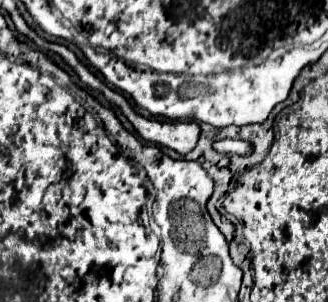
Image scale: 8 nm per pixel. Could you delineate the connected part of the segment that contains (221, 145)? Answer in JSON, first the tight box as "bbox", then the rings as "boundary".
{"bbox":[213,138,253,156],"boundary":[[[241,138],[217,140],[217,142],[213,142],[213,148],[215,148],[217,152],[223,152],[223,154],[239,154],[239,156],[245,156],[245,154],[251,154],[251,152],[253,152],[251,142],[241,140]]]}

